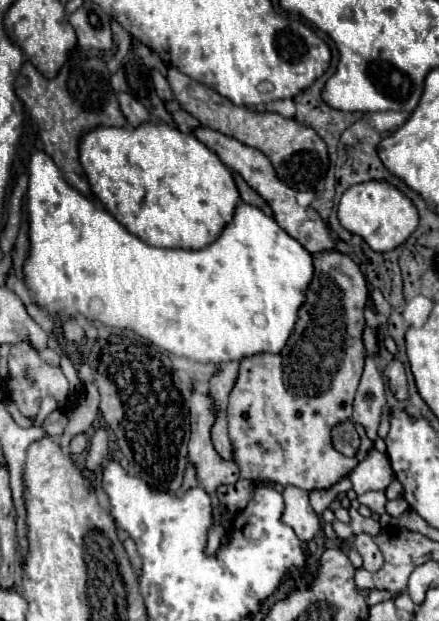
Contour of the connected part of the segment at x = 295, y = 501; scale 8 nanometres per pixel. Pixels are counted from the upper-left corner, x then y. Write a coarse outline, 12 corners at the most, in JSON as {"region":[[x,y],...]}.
{"region":[[283,490],[283,522],[299,540],[313,540],[321,522],[309,504],[309,492]]}

